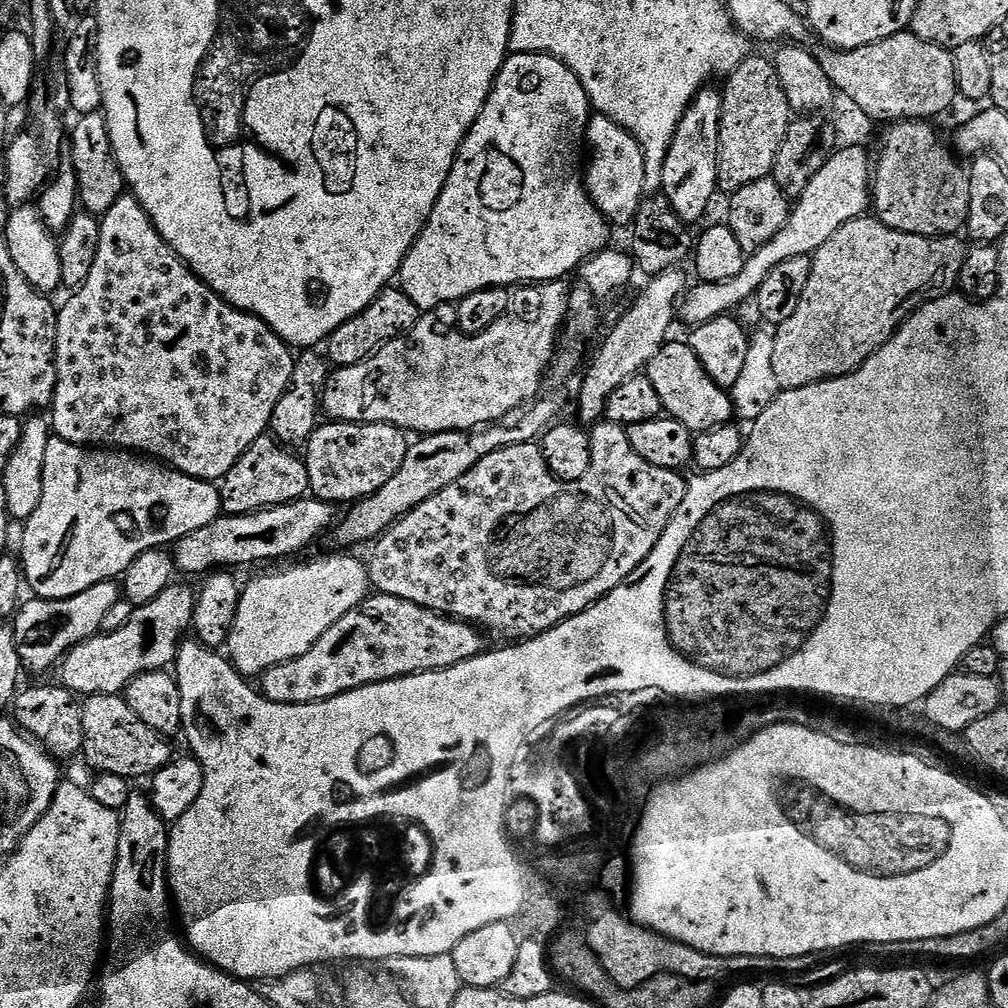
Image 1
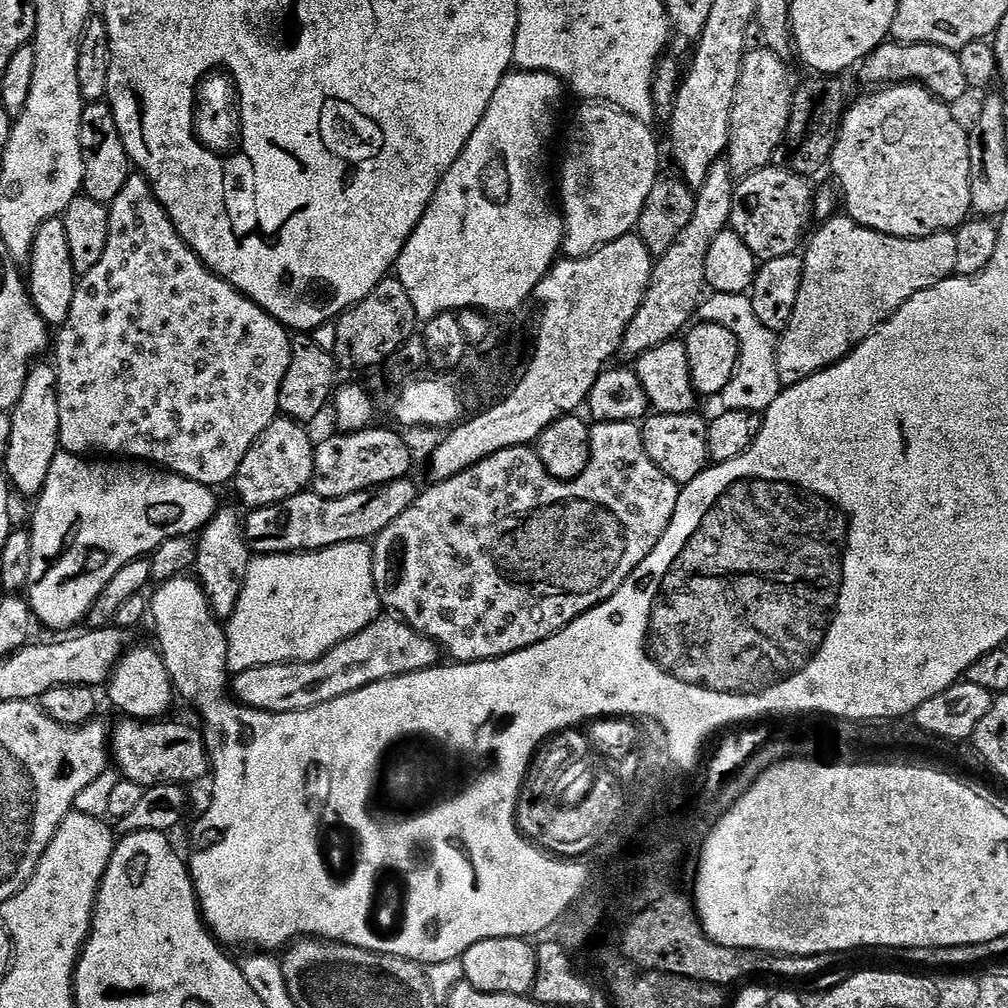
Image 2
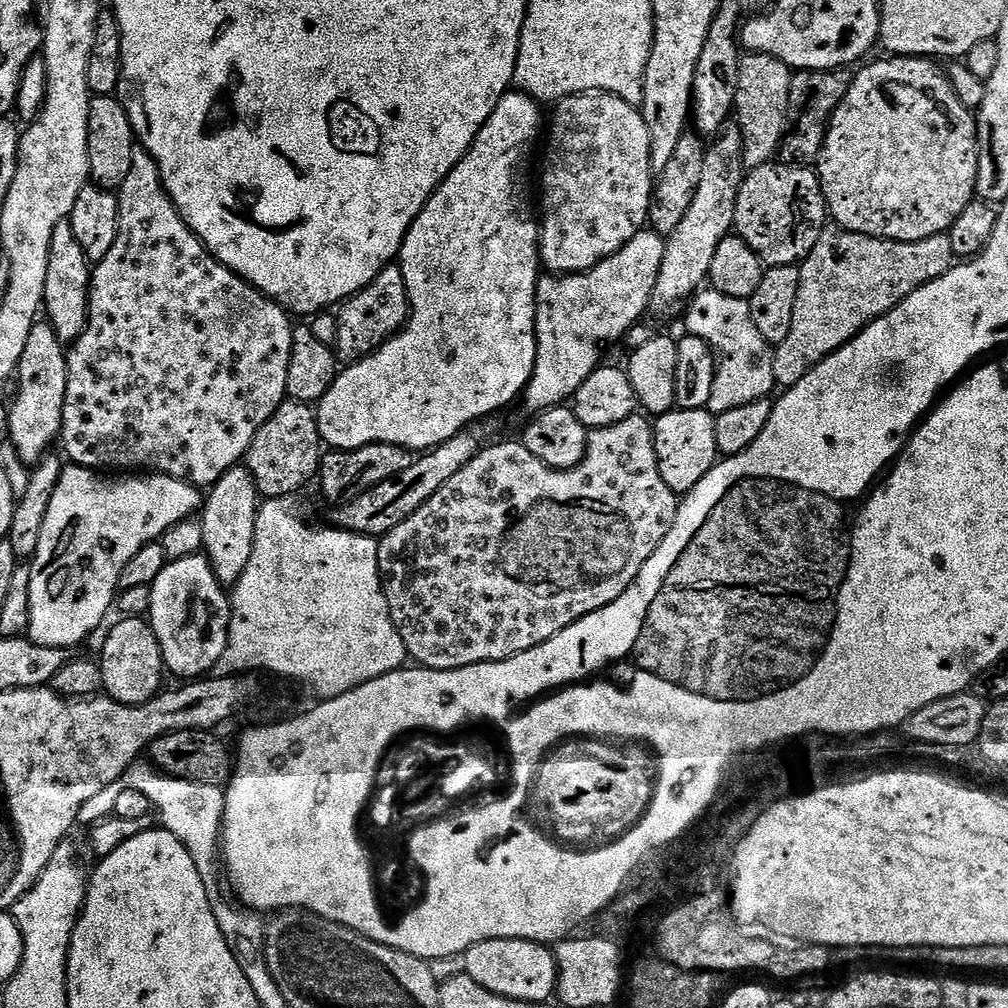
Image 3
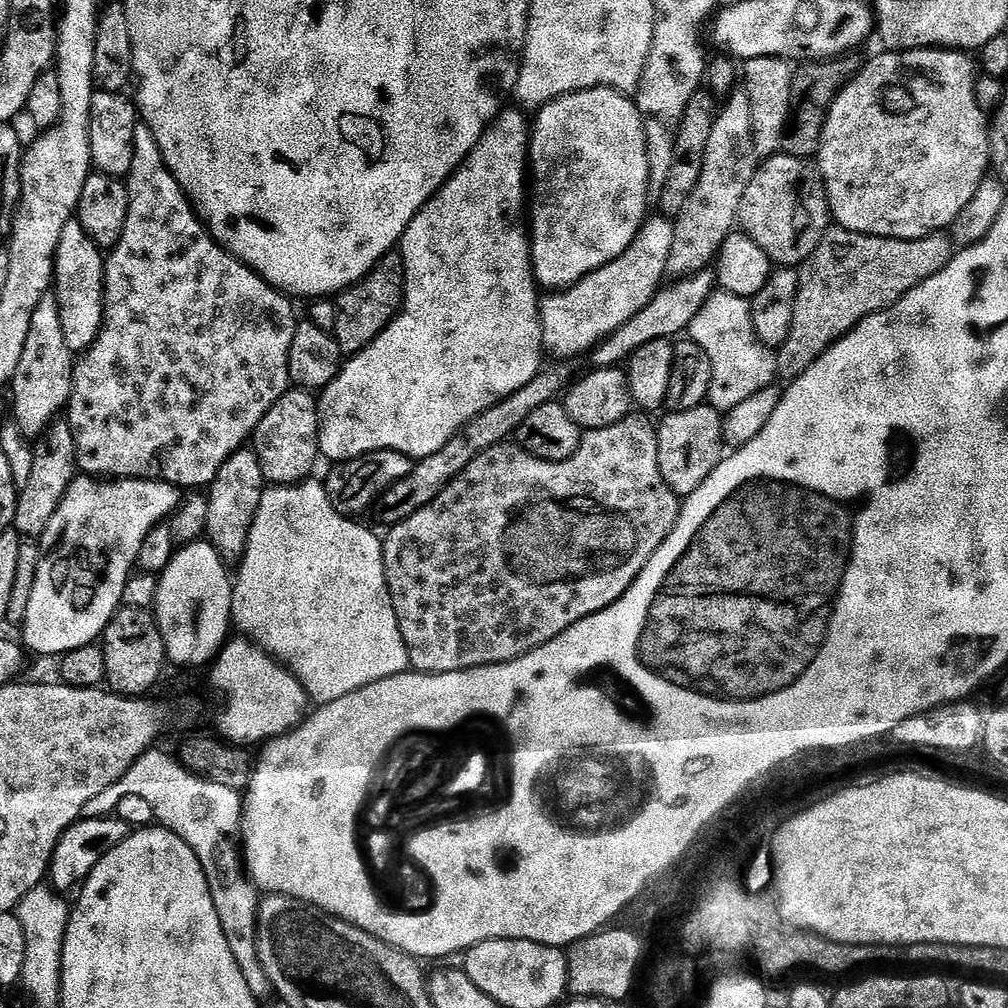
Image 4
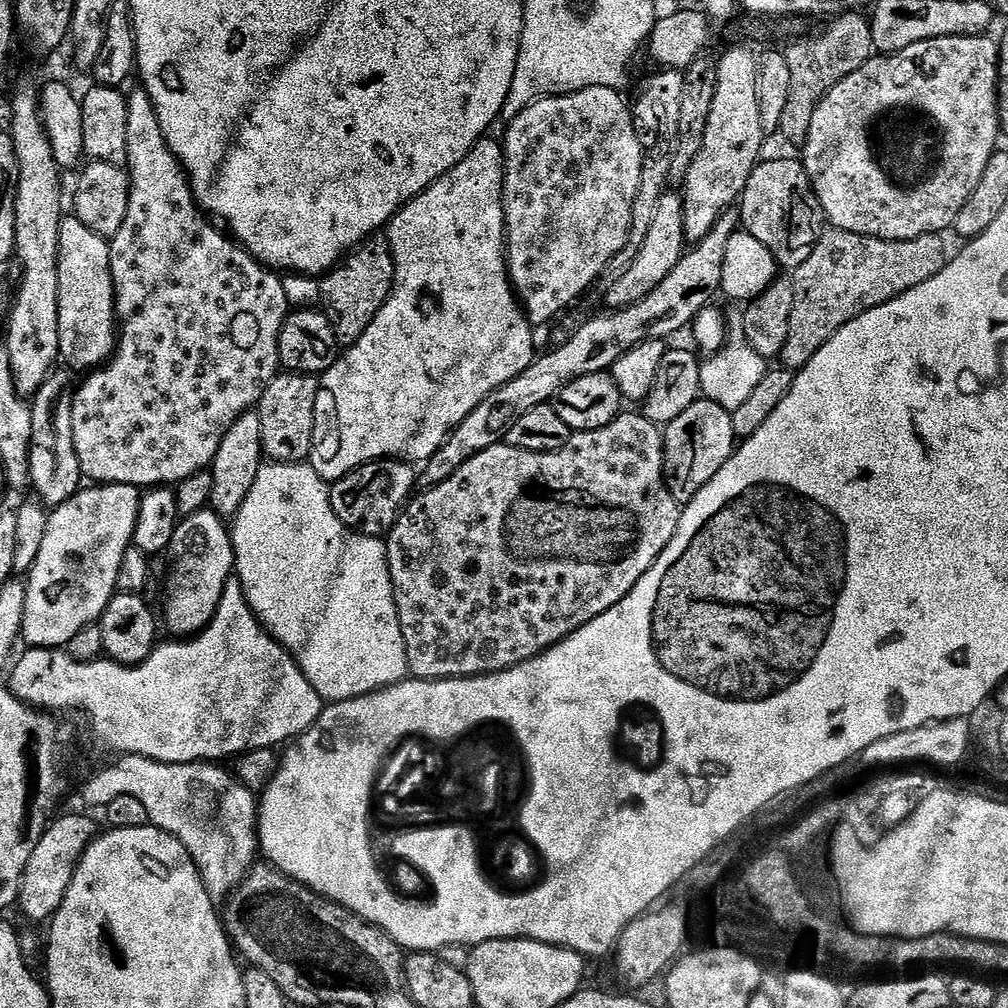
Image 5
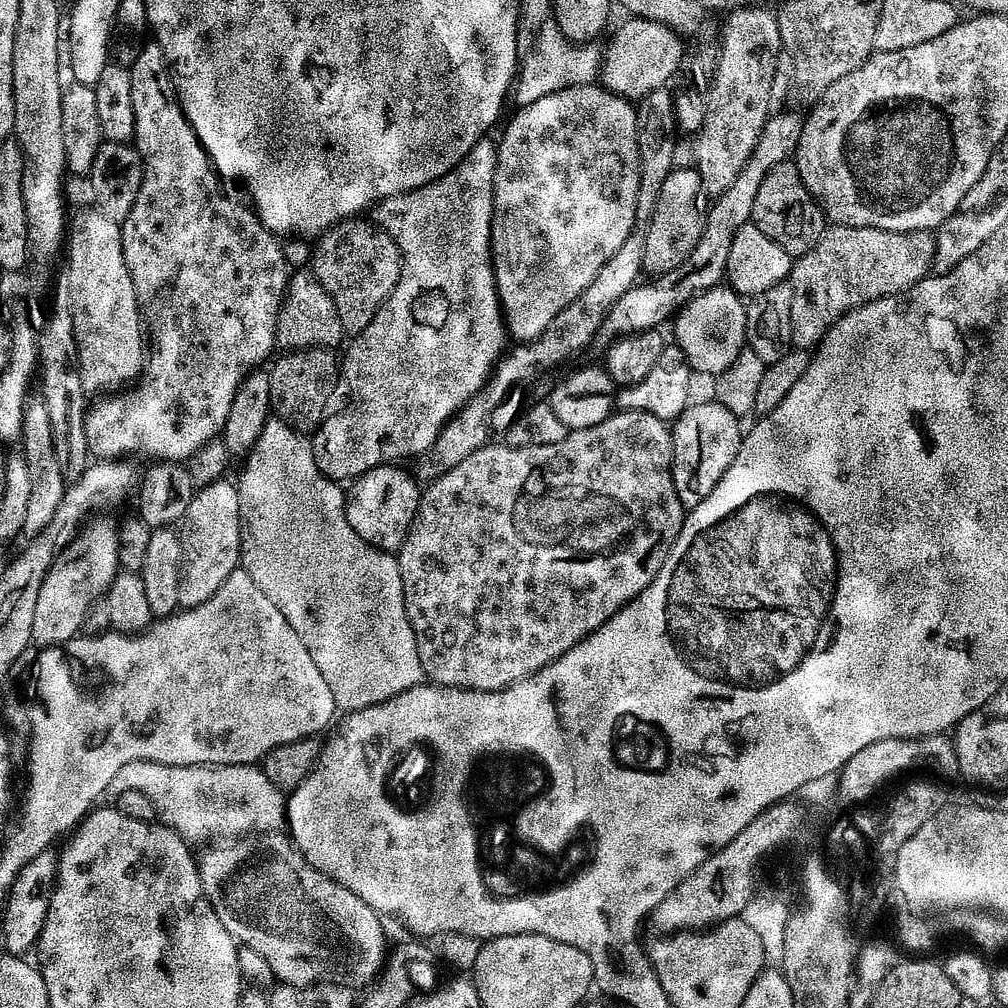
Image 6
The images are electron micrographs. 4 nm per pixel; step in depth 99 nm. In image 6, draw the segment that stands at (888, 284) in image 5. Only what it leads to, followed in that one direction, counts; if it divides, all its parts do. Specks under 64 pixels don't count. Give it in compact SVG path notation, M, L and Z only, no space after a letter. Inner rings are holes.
M832 226L814 246L795 261L790 283L794 290L792 342L797 349L815 350L828 337L828 331L849 312L876 300L900 296L915 284L927 280L936 263L936 238L932 232L887 232L877 228Z

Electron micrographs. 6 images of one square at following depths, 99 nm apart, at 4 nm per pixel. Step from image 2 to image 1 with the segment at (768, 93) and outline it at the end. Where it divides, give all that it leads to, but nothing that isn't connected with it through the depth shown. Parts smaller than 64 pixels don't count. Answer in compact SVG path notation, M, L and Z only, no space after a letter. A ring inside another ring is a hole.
M750 54L727 77L728 85L722 88L722 122L720 123L720 153L718 154L718 188L721 193L731 194L742 190L742 186L750 186L750 182L758 182L771 177L774 170L774 158L778 158L778 150L782 150L782 142L792 125L794 111L787 101L786 93L779 80L778 70L767 56Z

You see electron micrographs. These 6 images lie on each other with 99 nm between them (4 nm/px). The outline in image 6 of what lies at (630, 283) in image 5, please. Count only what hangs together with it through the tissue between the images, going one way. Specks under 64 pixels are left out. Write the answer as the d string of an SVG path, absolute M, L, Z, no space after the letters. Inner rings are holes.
M677 167L666 178L662 186L661 197L658 198L653 220L649 224L649 236L646 238L645 260L643 271L649 277L665 276L670 270L678 270L694 254L694 246L704 233L706 219L706 193L699 171L695 167Z

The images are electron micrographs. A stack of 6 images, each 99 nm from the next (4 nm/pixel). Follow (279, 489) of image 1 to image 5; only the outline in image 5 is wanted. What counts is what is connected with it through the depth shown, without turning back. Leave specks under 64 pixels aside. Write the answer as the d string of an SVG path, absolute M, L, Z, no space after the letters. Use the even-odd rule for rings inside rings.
M280 374L268 385L258 405L262 422L262 446L269 461L280 464L299 464L307 461L317 443L316 395L321 387L308 386L309 377L304 374Z

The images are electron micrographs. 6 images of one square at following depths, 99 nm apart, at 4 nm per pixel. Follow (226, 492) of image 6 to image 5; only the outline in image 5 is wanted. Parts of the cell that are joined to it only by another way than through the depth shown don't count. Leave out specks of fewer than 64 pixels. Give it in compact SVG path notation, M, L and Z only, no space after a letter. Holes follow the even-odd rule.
M211 510L183 517L174 530L170 556L173 556L176 561L173 562L172 569L168 572L168 597L164 600L162 624L163 627L165 624L172 631L169 633L173 637L191 638L200 633L203 628L207 628L214 614L220 609L224 587L236 567L236 552L232 548L232 534L225 517Z

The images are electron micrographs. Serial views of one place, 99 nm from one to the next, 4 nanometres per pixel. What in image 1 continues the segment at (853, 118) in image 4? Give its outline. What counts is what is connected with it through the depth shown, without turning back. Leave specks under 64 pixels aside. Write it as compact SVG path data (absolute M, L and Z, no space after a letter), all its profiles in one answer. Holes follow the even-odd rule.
M922 120L892 122L887 125L880 140L880 161L874 164L872 177L872 200L874 215L886 226L902 230L906 234L919 236L951 236L959 233L967 225L970 210L969 173L955 160L953 149L940 141L931 123Z

